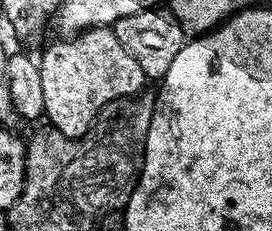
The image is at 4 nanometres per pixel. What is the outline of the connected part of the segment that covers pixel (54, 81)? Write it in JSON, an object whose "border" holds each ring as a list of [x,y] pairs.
{"border":[[[111,27],[85,28],[82,32],[60,38],[38,56],[42,74],[44,116],[55,131],[70,138],[85,136],[104,105],[123,96],[137,95],[145,87],[142,66],[126,54],[122,42],[114,38]]]}

